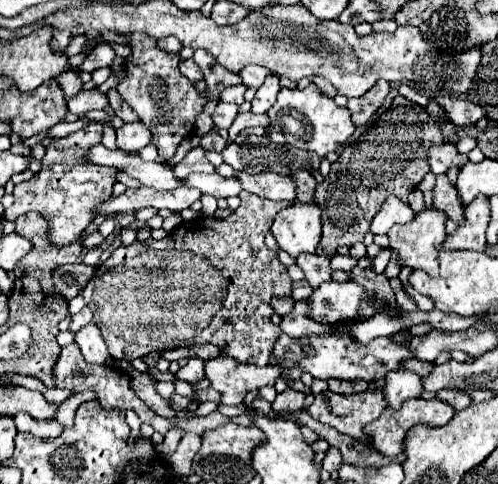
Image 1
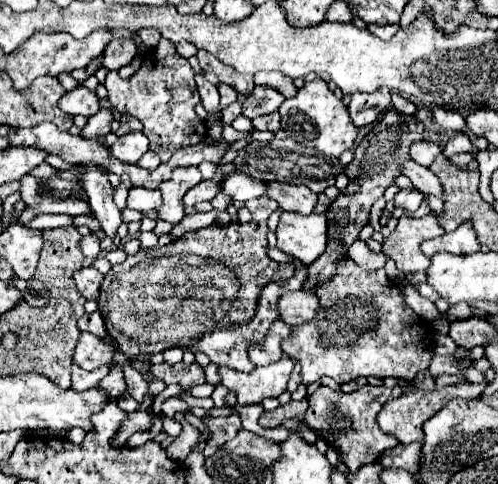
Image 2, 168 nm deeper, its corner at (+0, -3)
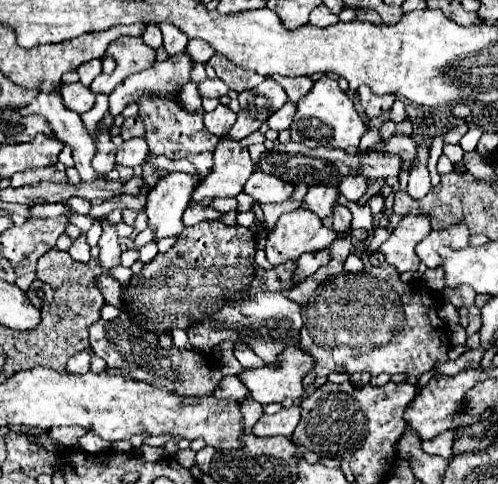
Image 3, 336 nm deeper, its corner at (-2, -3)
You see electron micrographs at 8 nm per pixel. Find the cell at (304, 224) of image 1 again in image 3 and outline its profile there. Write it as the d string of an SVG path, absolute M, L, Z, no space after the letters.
M299 208L279 216L275 230L267 238L267 260L273 266L279 266L289 260L297 260L305 252L323 250L335 238L337 234L331 228L327 228L317 218L317 214Z

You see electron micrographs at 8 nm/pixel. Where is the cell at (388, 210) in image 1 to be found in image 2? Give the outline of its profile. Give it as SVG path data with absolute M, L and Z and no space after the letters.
M399 190L397 196L393 198L393 202L395 202L395 208L403 208L403 210L407 210L407 212L415 212L415 210L419 208L419 204L421 204L423 198L425 198L425 196L423 196L421 192Z

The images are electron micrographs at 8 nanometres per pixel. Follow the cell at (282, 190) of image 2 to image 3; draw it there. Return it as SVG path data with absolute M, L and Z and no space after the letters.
M323 184L311 186L303 198L303 206L323 220L333 214L333 208L337 206L337 196L339 196L337 186L323 186Z

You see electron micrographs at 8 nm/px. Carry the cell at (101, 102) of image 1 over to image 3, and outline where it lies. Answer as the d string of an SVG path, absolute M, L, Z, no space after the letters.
M81 82L75 84L61 84L61 98L67 110L73 110L77 114L83 114L93 108L95 104L95 94L83 86Z

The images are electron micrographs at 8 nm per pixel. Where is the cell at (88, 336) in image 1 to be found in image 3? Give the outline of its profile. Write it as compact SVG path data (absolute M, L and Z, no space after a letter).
M83 350L79 354L75 354L69 362L67 362L67 372L77 372L77 374L83 374L83 372L89 372L89 350Z

